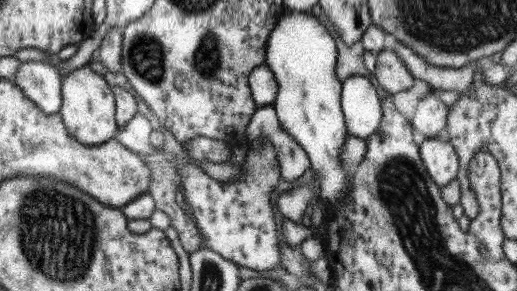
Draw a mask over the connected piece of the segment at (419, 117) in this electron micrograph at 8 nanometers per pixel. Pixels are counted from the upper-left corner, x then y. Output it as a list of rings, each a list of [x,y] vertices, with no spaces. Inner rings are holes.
[[[426,92],[416,104],[409,121],[418,139],[443,138],[446,118],[448,118],[447,106],[432,93]]]

